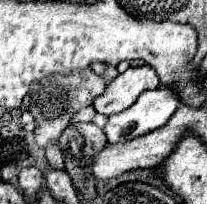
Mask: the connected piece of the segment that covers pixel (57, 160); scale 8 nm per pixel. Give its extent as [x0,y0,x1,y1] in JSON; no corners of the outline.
[45,139,64,168]

